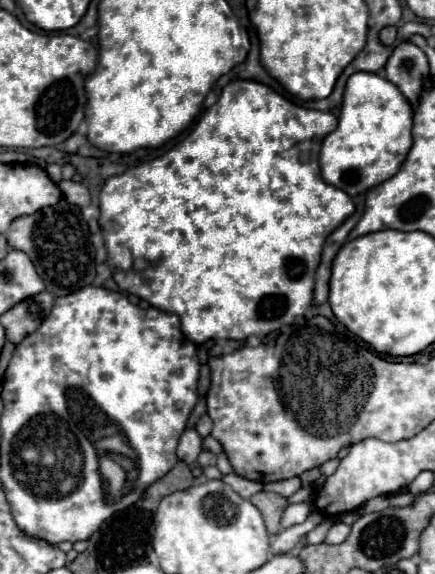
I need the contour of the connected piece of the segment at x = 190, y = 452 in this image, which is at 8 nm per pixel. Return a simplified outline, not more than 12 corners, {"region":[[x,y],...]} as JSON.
{"region":[[186,429],[178,443],[178,459],[192,465],[202,451],[202,437]]}

